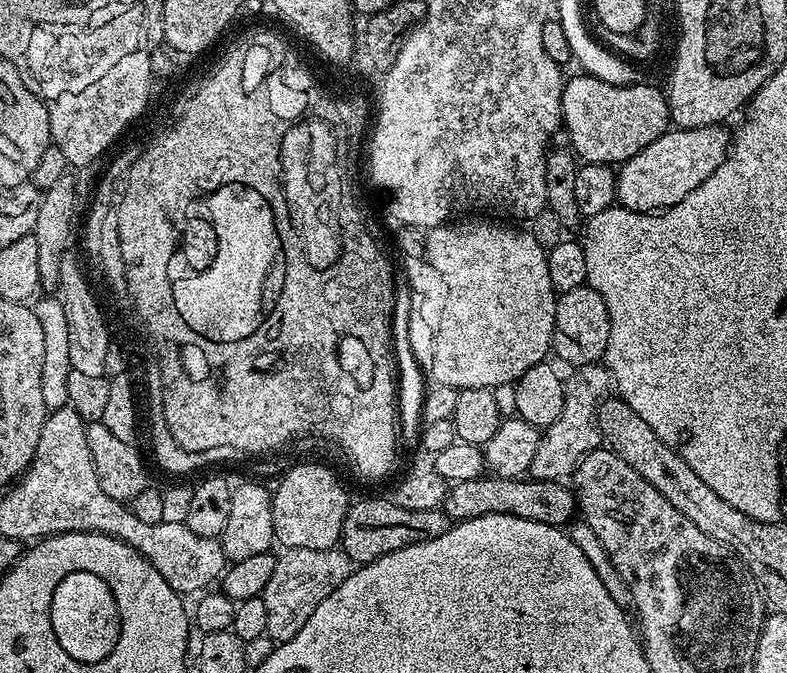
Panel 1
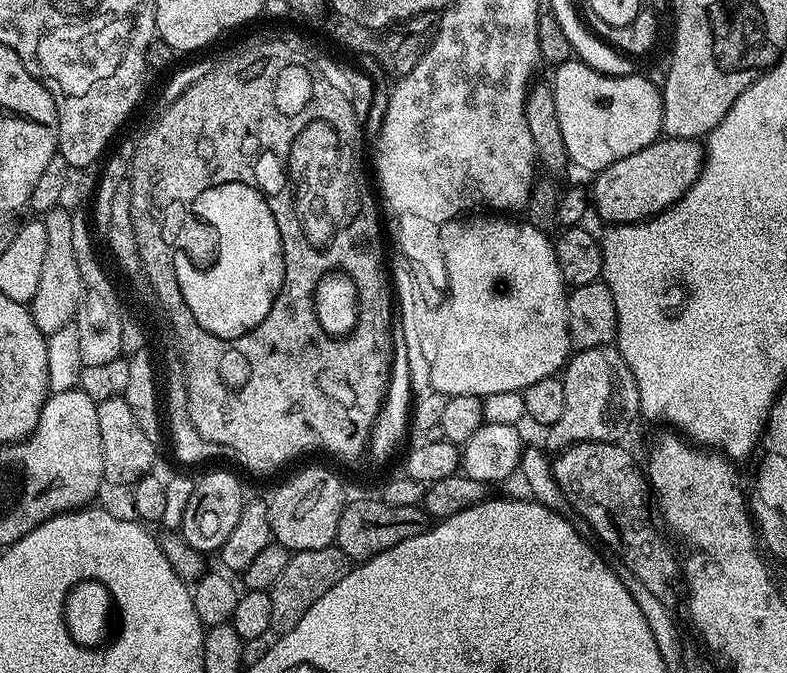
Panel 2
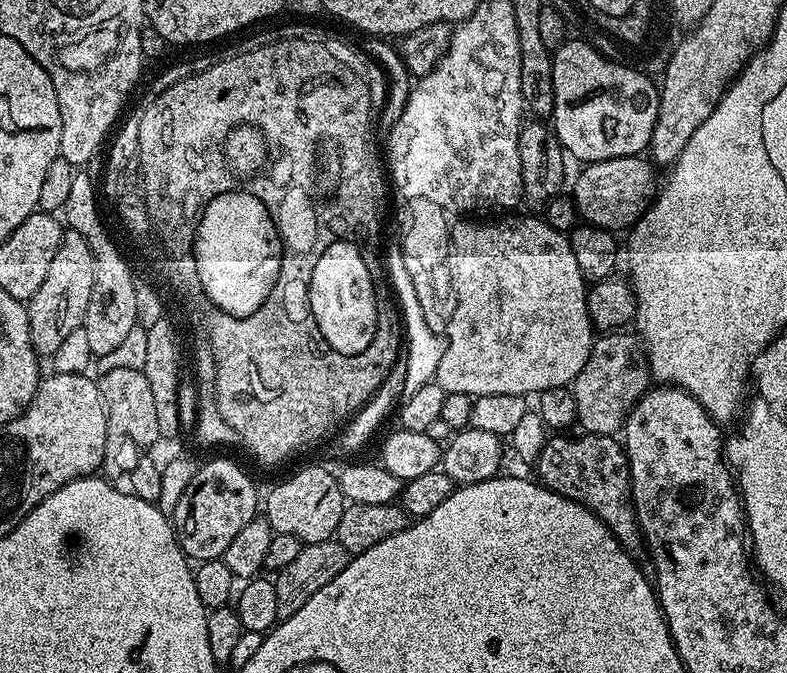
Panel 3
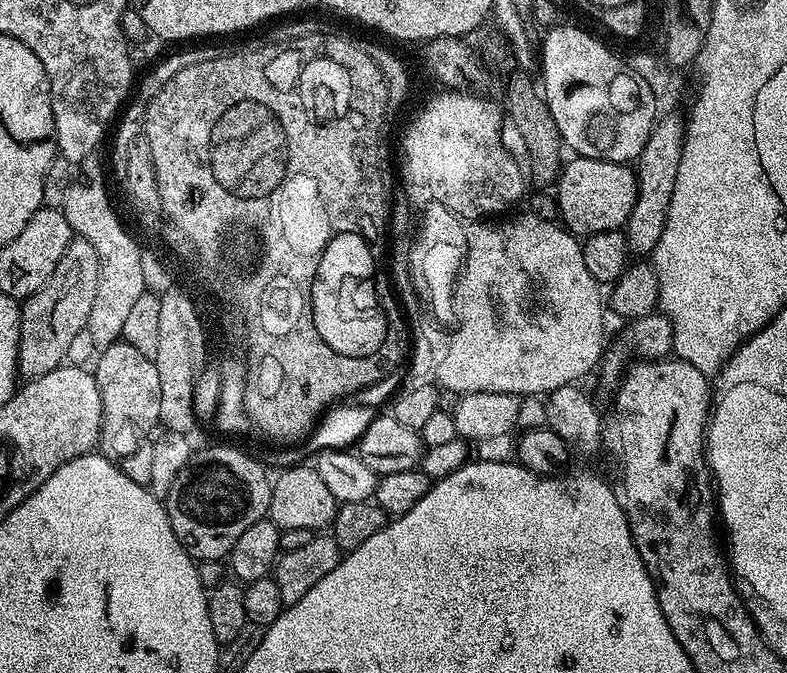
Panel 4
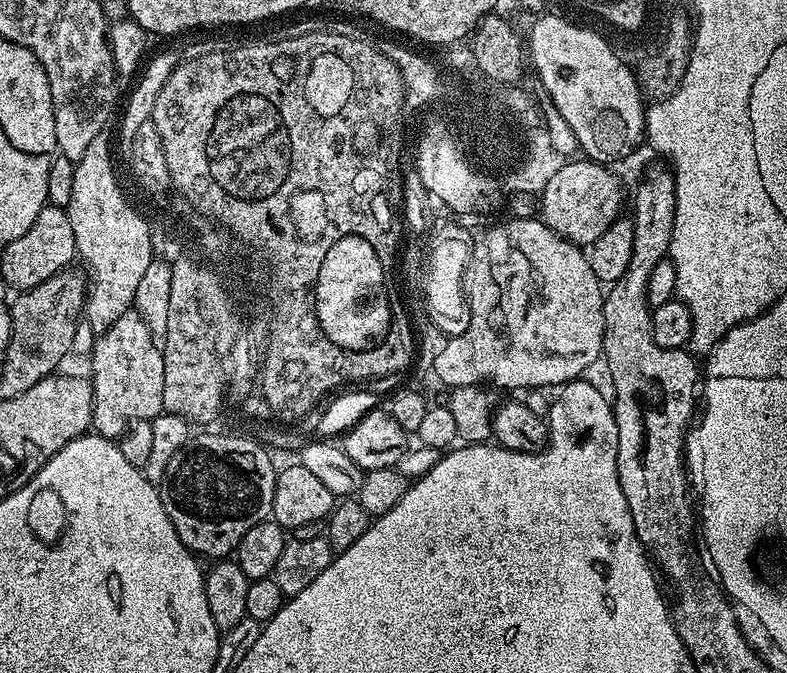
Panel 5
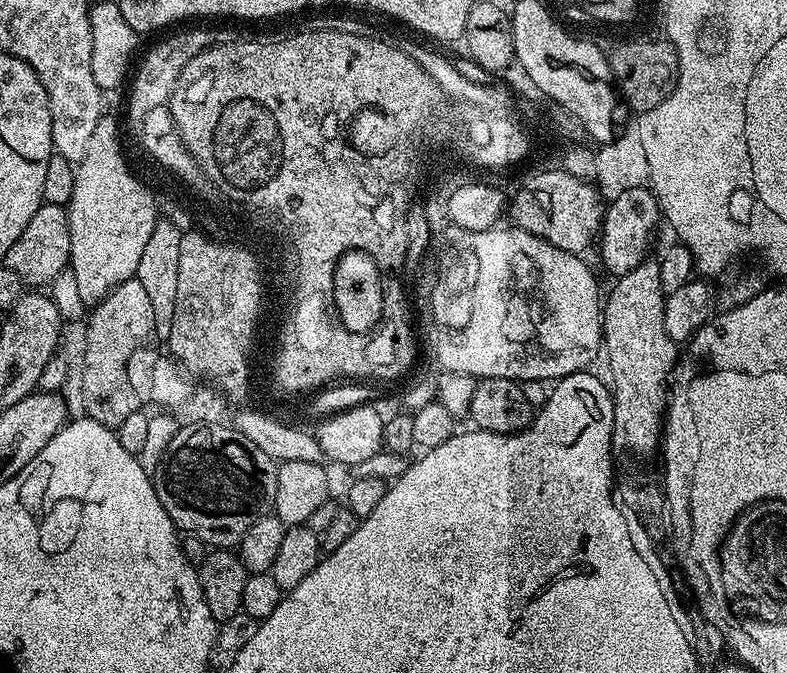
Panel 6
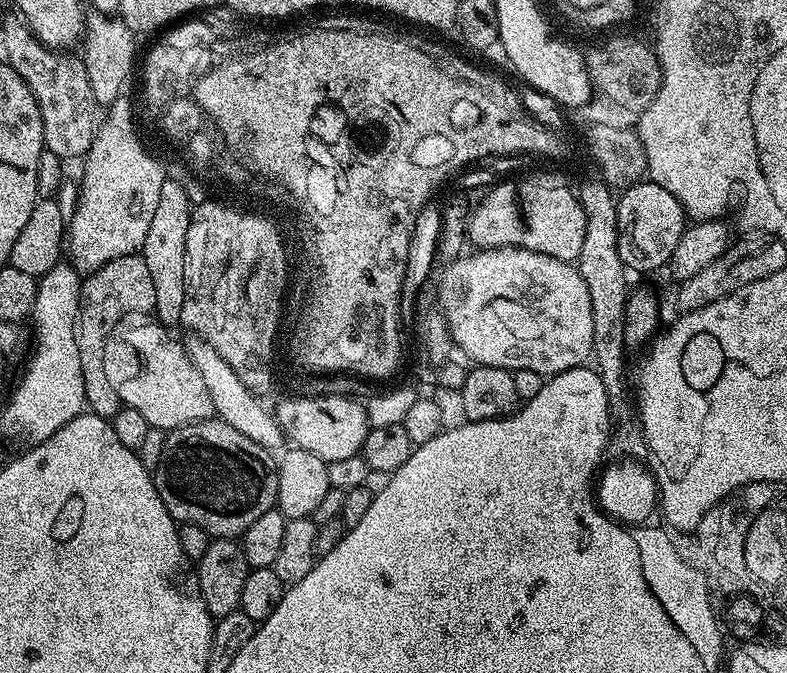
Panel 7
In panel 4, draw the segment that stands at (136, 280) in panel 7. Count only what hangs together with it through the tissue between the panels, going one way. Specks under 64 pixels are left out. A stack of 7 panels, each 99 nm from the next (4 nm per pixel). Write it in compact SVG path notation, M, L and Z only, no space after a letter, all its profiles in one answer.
M117 342L103 349L95 364L94 375L102 398L98 452L110 461L119 462L126 454L134 454L134 450L153 435L152 427L160 424L162 385L158 382L158 366L155 360L146 358L127 342Z

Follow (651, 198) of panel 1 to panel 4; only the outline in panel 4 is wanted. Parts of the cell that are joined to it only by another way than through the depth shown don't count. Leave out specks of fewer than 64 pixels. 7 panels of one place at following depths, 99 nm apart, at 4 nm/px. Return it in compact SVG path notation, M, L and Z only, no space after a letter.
M576 156L565 163L558 173L554 184L556 204L560 207L559 219L577 238L593 236L595 232L615 232L623 229L630 218L630 210L634 210L636 201L636 172L628 164L615 164L605 160L595 160L585 156Z

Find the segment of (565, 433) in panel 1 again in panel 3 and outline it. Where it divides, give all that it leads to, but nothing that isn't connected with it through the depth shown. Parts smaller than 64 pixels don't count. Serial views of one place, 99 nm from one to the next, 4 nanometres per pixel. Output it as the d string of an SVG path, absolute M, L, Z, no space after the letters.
M628 330L597 335L592 341L590 358L571 382L576 403L576 424L593 436L610 436L623 429L628 411L650 387L646 357L637 337Z

